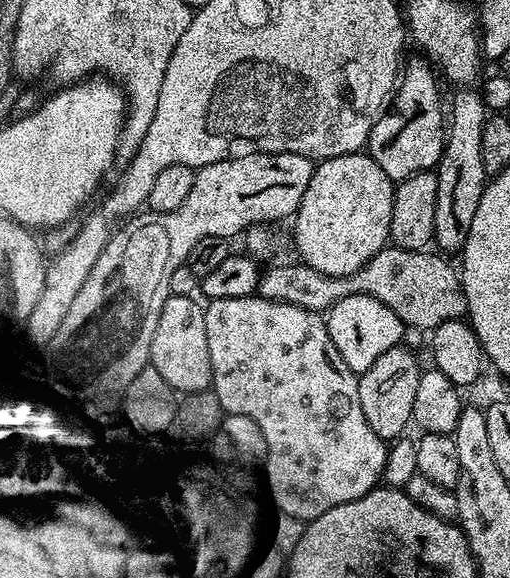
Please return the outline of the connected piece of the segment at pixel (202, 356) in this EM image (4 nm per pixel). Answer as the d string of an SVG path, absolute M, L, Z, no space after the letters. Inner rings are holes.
M172 294L165 300L165 308L161 308L157 332L153 332L151 357L154 365L170 379L176 391L194 392L212 385L211 348L206 315L206 305L198 297L190 294Z

